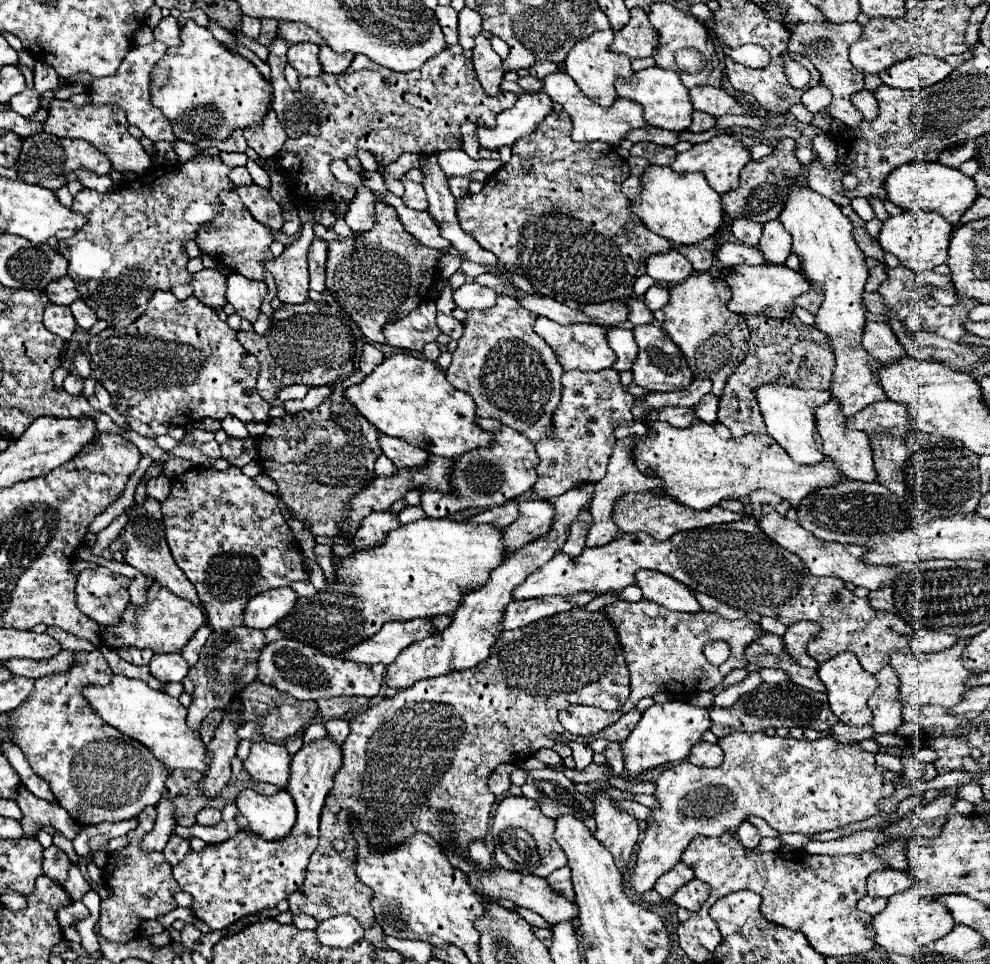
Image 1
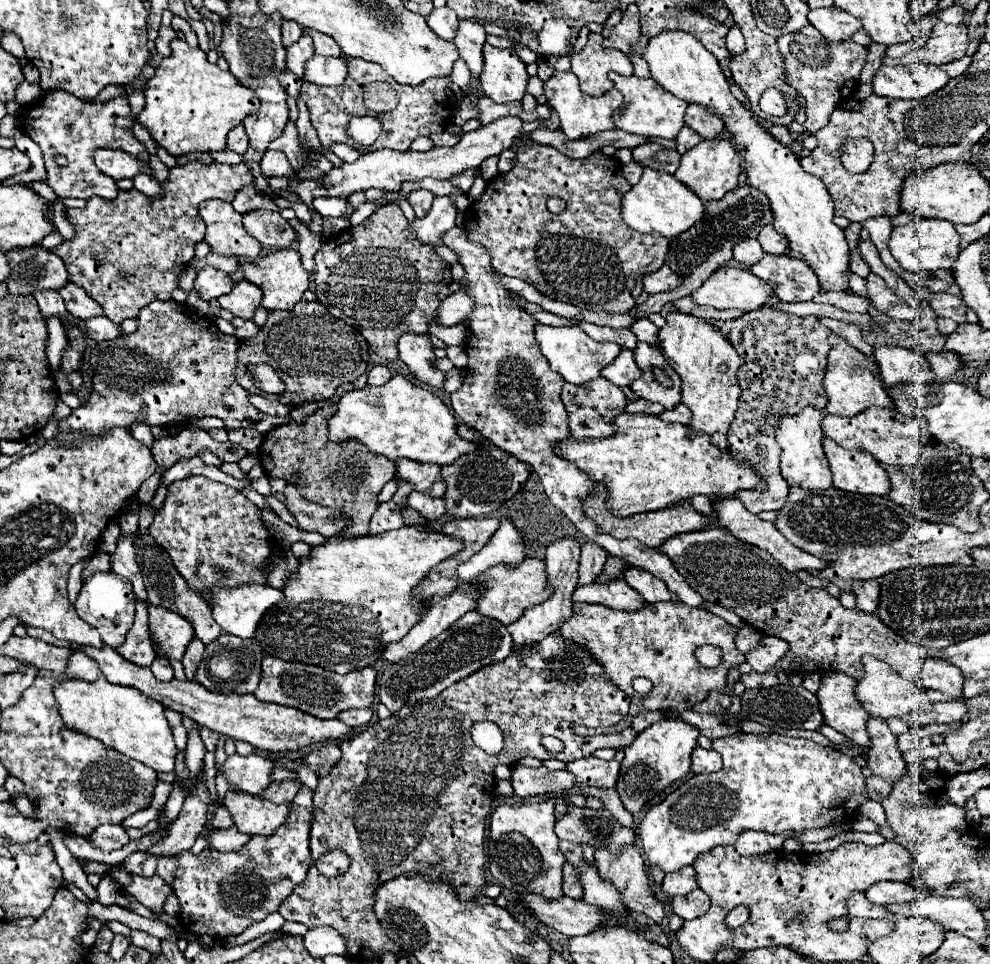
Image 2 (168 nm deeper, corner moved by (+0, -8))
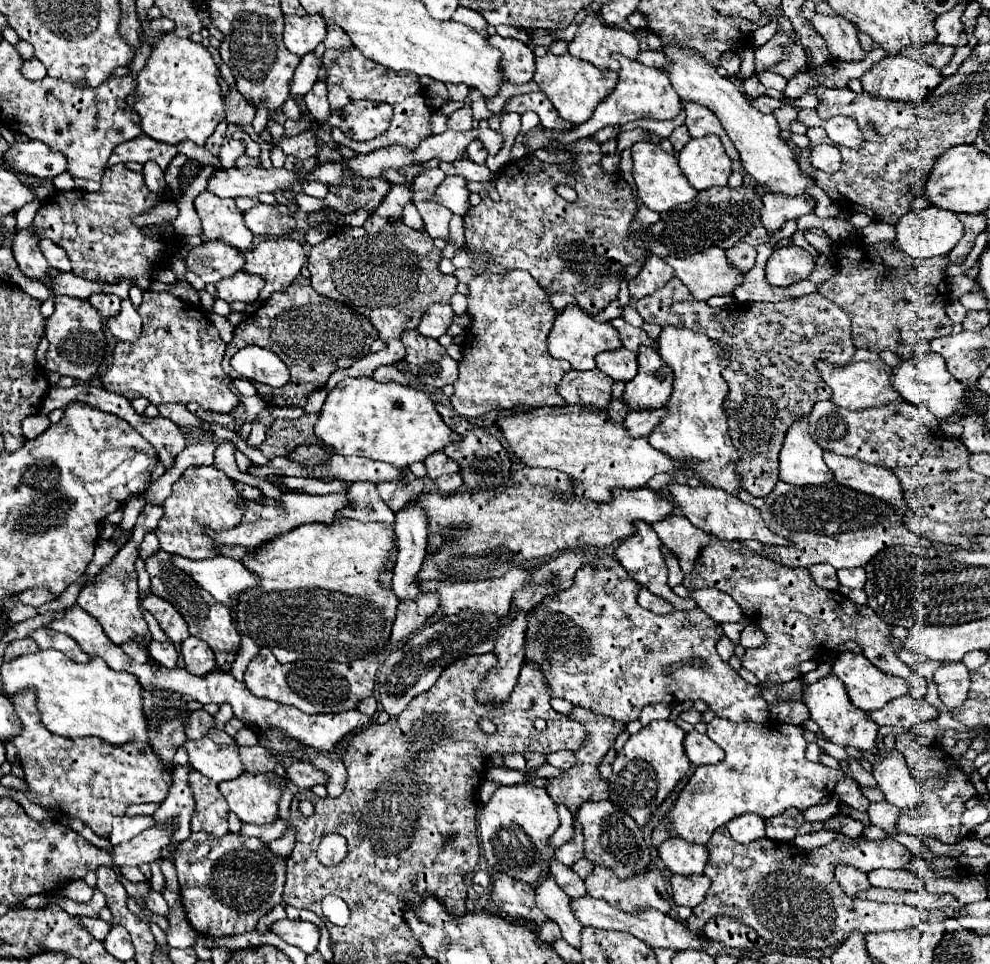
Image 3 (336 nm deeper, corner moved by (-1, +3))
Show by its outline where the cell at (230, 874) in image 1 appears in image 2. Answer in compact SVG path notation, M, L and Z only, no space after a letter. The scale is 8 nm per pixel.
M301 784L295 800L291 802L289 824L281 826L273 836L269 838L253 836L241 850L235 850L235 852L219 852L213 848L205 848L201 854L191 854L189 850L181 852L179 868L173 882L175 896L179 898L179 904L181 904L181 916L179 916L181 928L197 936L209 934L217 940L223 940L225 936L241 934L245 928L263 920L267 914L277 912L281 902L289 898L293 888L305 880L311 864L315 864L309 848L311 822L313 822L313 790Z

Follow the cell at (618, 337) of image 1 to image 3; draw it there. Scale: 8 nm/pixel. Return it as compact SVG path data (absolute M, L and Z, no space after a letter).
M620 347L616 351L604 351L596 357L598 369L612 377L614 381L624 381L628 383L630 379L636 377L638 373L638 359L632 351Z

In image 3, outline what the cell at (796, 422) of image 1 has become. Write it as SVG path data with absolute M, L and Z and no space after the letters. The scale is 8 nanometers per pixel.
M808 417L796 421L780 449L778 479L790 485L822 485L834 479L822 459L822 449L808 433Z

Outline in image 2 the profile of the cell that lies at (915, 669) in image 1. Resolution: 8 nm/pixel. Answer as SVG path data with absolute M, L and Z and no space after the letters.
M863 656L863 666L865 666L865 676L857 682L857 698L861 700L863 708L869 714L881 716L881 718L891 718L891 716L907 716L911 712L929 712L933 708L929 700L929 692L921 690L915 686L913 680L905 680L889 668L887 662L881 662L873 656Z

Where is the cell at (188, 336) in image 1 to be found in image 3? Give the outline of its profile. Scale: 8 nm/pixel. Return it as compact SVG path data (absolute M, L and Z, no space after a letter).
M146 291L138 313L144 323L142 335L136 343L120 341L114 347L112 365L102 379L104 389L122 395L128 401L146 397L152 405L194 401L204 411L214 413L228 413L240 403L238 395L230 391L232 379L220 365L226 343L200 307L196 309L168 291Z

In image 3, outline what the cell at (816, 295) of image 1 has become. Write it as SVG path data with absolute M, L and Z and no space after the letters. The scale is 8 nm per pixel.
M796 245L776 249L766 263L766 279L770 285L788 287L806 279L814 269L812 255Z

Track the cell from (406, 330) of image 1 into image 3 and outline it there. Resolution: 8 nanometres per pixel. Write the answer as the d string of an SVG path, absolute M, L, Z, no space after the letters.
M408 329L402 333L402 343L406 345L406 363L410 373L422 383L442 389L458 379L458 363L436 339L422 337L416 329Z

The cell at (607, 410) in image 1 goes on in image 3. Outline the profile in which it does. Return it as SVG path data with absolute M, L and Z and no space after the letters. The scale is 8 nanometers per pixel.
M572 369L572 371L564 373L564 377L558 385L558 393L568 405L588 405L588 407L596 407L596 409L606 409L612 399L612 395L610 395L612 385L614 385L614 381L600 369L594 369L594 371L574 371Z

